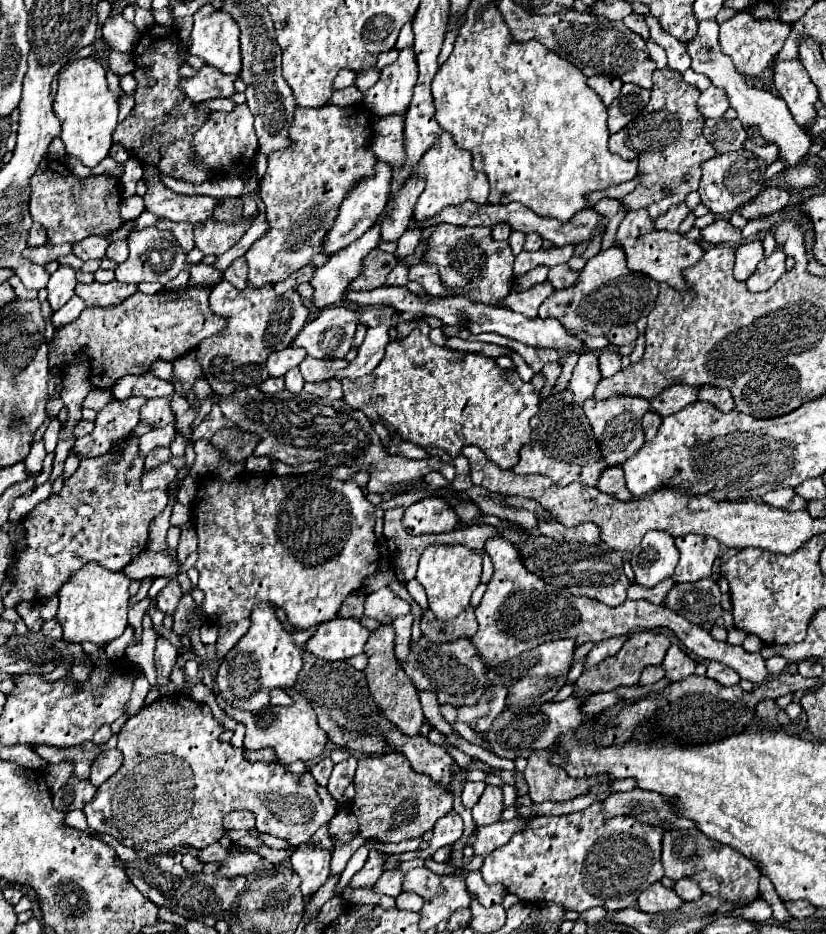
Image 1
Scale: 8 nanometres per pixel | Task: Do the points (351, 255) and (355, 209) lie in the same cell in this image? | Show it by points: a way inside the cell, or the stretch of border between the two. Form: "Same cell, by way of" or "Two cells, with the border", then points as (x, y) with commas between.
Two cells, with the border (331, 255), (360, 238), (364, 232), (367, 232), (373, 226), (373, 223), (376, 223), (378, 216), (386, 210)

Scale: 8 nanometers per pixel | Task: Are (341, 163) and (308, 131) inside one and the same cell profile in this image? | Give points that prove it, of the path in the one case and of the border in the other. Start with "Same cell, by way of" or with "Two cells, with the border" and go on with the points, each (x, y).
Same cell, by way of (341, 154), (331, 154)

